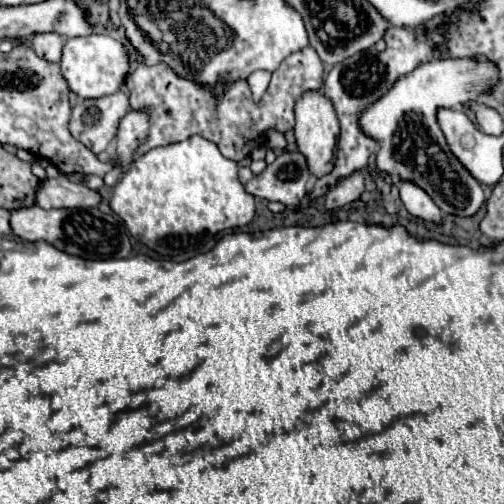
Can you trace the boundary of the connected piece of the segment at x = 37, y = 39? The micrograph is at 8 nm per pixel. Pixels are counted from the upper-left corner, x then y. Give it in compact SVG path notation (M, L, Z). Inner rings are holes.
M35 34L33 36L33 50L37 56L49 60L49 62L59 62L61 60L61 48L63 40L59 34Z

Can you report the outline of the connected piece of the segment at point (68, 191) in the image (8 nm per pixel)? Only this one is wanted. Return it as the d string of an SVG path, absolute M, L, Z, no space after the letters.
M65 174L47 178L37 192L37 206L41 208L89 208L101 202L101 194L83 184L71 182Z

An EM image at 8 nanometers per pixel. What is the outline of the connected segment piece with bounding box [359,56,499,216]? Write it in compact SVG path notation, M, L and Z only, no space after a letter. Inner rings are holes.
M485 56L473 58L437 58L415 68L361 114L361 128L379 142L377 168L411 180L421 186L445 214L471 216L485 202L481 184L463 168L449 150L441 128L437 126L437 108L453 108L455 104L475 102L489 94L499 82L499 70Z

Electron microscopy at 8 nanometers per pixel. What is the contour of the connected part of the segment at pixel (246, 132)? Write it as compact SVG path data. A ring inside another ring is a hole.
M311 46L287 56L281 62L281 66L273 72L267 92L259 102L253 100L247 80L235 80L223 90L221 96L215 96L211 86L181 78L179 74L173 72L169 64L159 62L147 66L141 62L127 76L127 88L131 92L129 98L135 100L137 108L145 108L149 112L149 122L151 122L147 142L139 146L137 152L143 154L151 148L183 142L189 136L199 134L215 142L225 158L241 162L255 148L265 144L265 134L269 128L277 132L291 130L295 124L293 116L295 100L307 90L319 90L321 84L323 84L323 62L319 60L317 52Z

